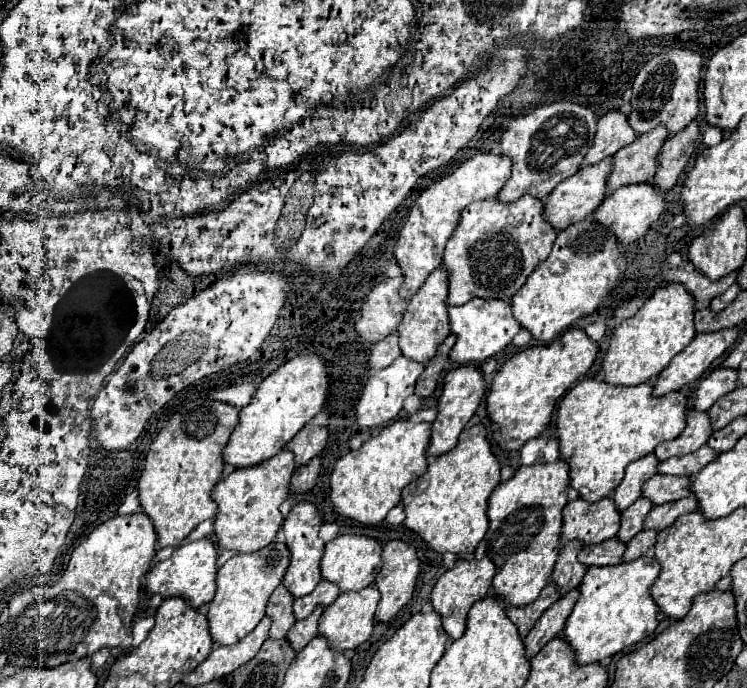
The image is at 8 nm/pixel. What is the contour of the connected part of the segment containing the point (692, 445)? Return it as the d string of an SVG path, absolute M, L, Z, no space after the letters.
M692 411L690 413L690 423L686 425L686 431L682 431L682 435L674 441L660 443L654 449L654 453L658 455L660 461L694 453L702 445L708 443L712 433L714 433L714 429L712 429L712 419L710 419L708 411Z

